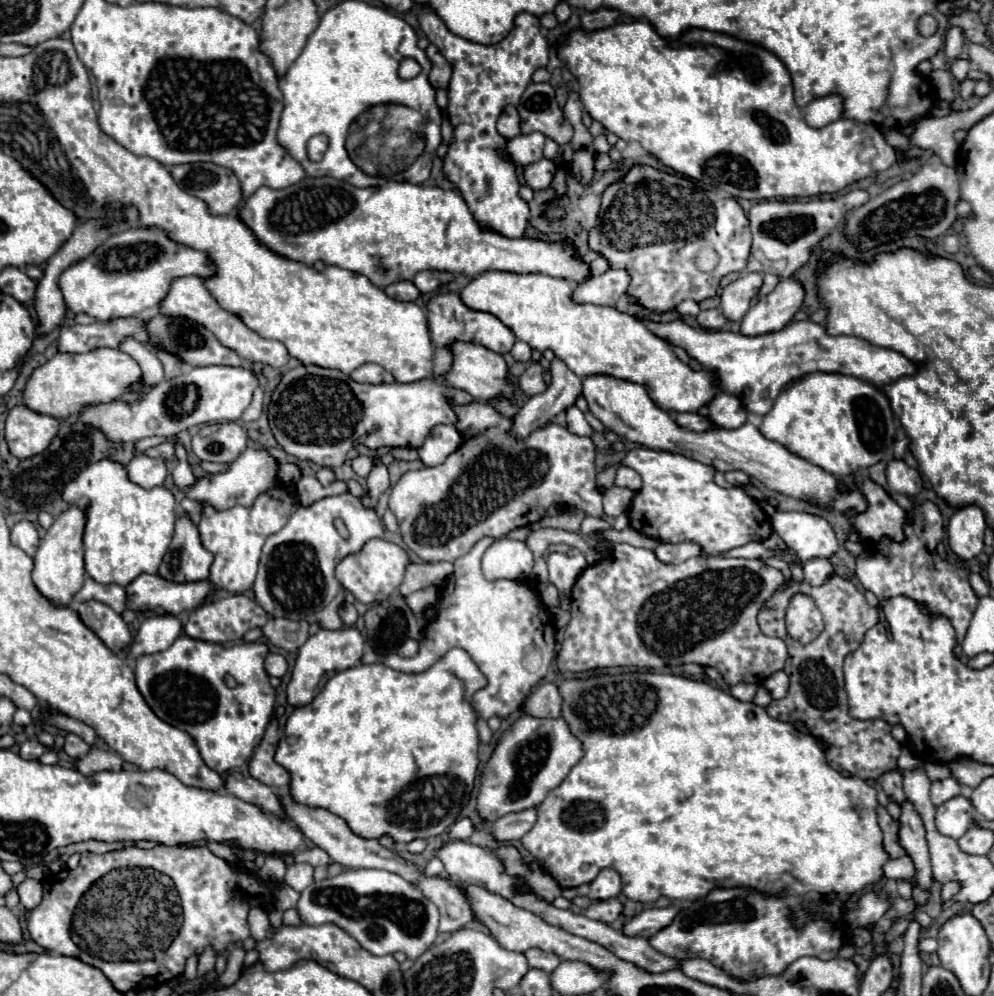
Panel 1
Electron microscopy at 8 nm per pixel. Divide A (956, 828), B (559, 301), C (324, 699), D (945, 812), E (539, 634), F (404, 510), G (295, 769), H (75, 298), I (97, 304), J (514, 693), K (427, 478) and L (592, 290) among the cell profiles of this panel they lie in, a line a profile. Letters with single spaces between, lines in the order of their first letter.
A D
B
C G
E J
F K
H I
L

